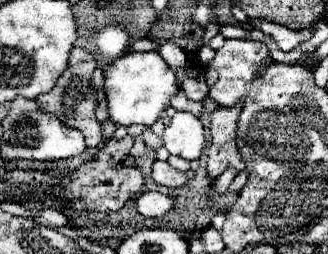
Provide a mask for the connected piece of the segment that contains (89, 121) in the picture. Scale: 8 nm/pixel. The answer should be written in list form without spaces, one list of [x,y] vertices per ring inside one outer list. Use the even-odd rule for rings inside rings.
[[[73,48],[71,56],[69,56],[69,66],[59,76],[59,82],[53,86],[51,92],[37,98],[37,102],[43,110],[53,112],[63,124],[69,124],[69,126],[81,130],[83,136],[85,136],[85,144],[89,148],[97,148],[103,142],[101,124],[95,118],[95,106],[97,106],[97,100],[99,100],[99,92],[95,90],[93,80],[91,80],[95,66],[97,66],[95,58],[89,52],[83,52],[83,48]]]

